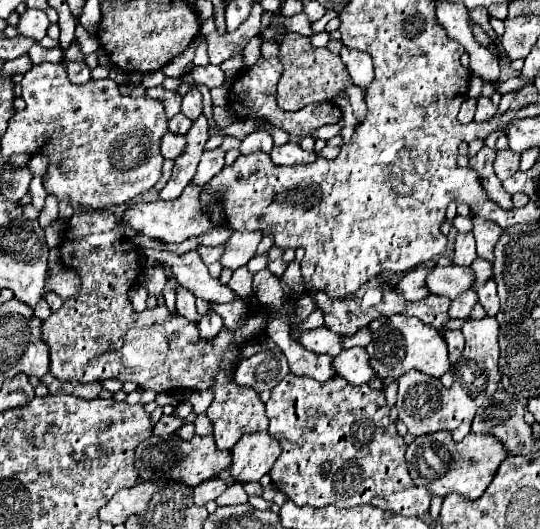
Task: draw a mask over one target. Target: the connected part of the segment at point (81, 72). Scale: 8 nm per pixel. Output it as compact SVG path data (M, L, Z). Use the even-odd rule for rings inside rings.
M80 61L80 63L68 63L66 71L68 71L68 77L70 77L70 81L72 81L72 83L76 83L76 85L88 83L88 81L92 79L92 75L90 75L90 69L88 69L88 65L86 65L84 61Z

